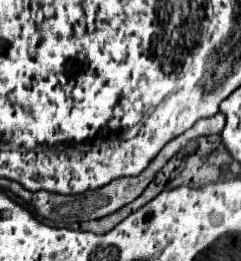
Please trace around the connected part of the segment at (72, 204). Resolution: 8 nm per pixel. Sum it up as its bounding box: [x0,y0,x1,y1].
[31,113,225,223]

